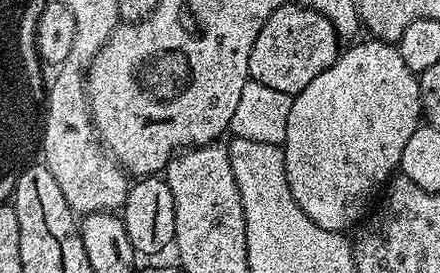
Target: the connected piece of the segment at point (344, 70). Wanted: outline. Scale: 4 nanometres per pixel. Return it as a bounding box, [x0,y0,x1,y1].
[282,41,423,231]

